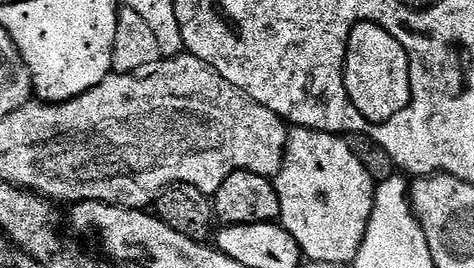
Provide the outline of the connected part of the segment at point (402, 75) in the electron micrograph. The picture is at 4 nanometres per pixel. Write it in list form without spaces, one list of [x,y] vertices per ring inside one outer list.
[[[384,22],[382,32],[372,28],[374,32],[364,30],[364,24],[358,26],[352,36],[354,42],[350,54],[346,60],[346,108],[348,116],[358,116],[364,124],[364,136],[368,126],[378,128],[382,122],[390,122],[392,118],[400,116],[408,110],[408,104],[412,98],[406,92],[406,58],[402,50],[396,50],[394,42],[386,38],[384,34]]]

